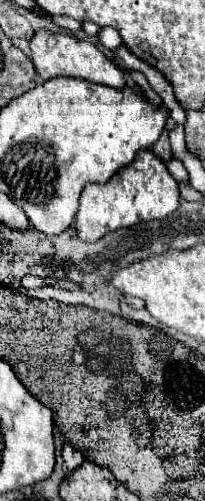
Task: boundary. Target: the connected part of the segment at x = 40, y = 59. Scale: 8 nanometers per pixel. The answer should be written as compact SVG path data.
M39 29L31 41L31 59L41 81L47 81L53 77L75 77L75 79L85 79L93 83L103 83L113 89L115 87L123 89L127 85L123 69L119 69L111 59L107 59L93 43L77 39L67 33L51 33L51 31Z

